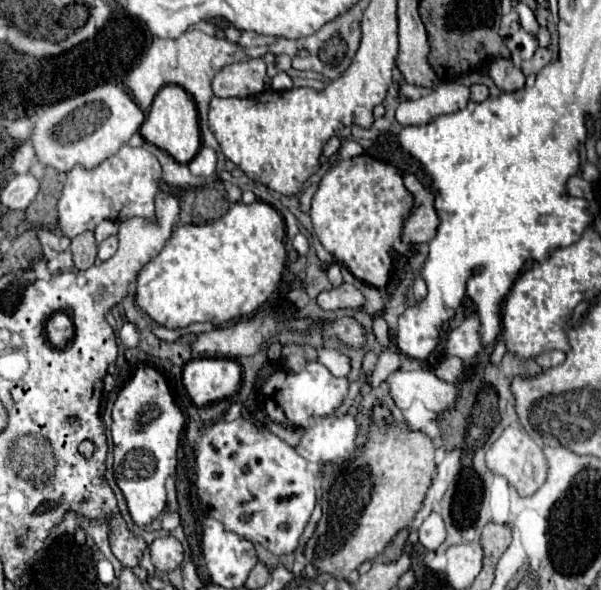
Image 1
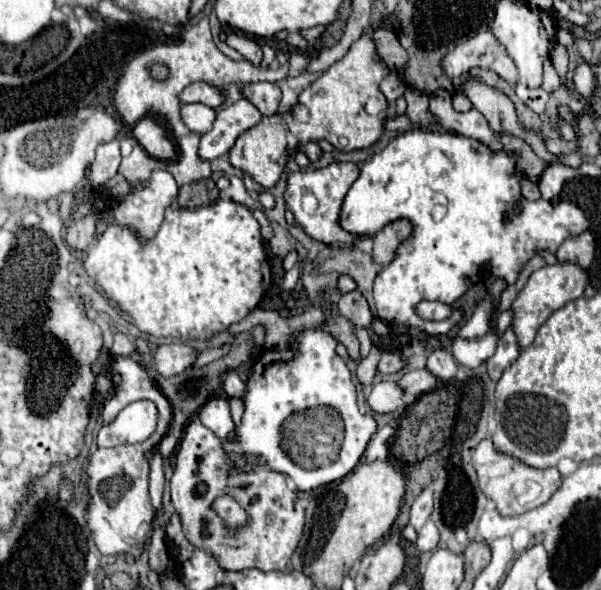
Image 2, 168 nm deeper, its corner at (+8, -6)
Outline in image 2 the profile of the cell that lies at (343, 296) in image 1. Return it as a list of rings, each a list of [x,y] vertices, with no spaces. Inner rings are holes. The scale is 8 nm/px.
[[[358,290],[348,292],[340,298],[338,312],[352,322],[354,334],[360,340],[360,354],[368,356],[370,346],[372,346],[372,340],[370,340],[370,334],[368,334],[368,328],[372,324],[372,314],[370,314],[366,298]]]

